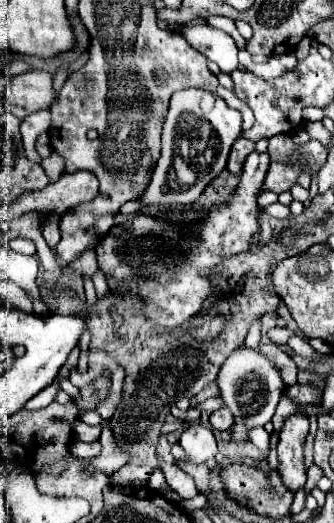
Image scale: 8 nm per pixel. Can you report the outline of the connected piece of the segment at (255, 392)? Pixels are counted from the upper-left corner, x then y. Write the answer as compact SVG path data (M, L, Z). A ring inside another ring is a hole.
M239 346L235 348L229 358L221 364L219 374L217 374L217 386L223 386L223 396L231 398L227 400L231 412L235 414L235 422L233 422L233 444L245 444L247 440L247 428L253 426L263 426L267 422L271 422L273 414L275 414L275 406L279 404L279 398L285 390L279 366L267 358L265 354L261 354L257 348L247 348L247 346ZM231 384L231 394L225 392L229 390Z

